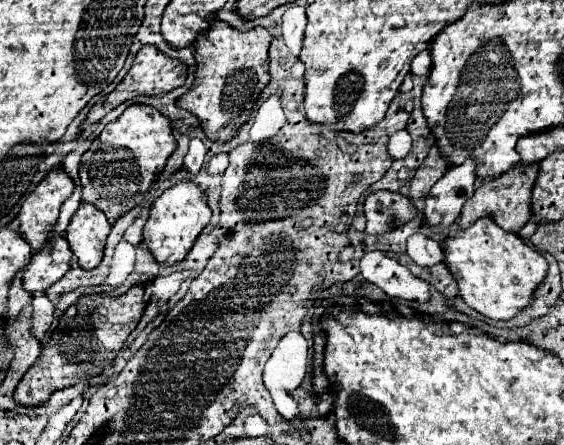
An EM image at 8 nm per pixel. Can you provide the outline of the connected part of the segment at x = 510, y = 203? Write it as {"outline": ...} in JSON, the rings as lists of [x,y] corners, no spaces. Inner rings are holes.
{"outline":[[[531,164],[531,166],[525,166],[523,172],[515,172],[515,168],[511,168],[503,176],[497,176],[485,184],[481,184],[463,206],[463,212],[459,218],[459,228],[467,228],[477,218],[491,214],[503,230],[517,232],[531,218],[531,192],[533,192],[537,174],[539,174],[539,164]]]}

